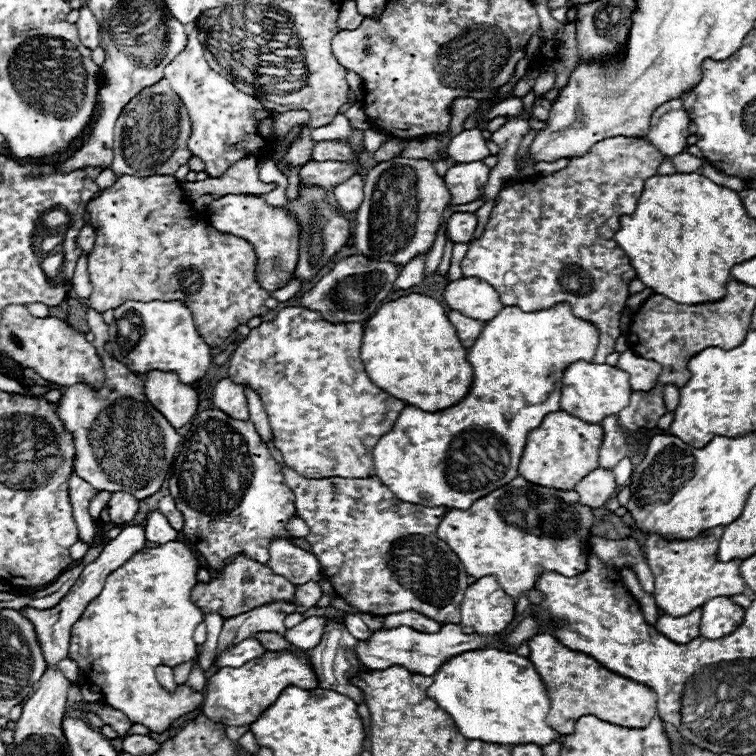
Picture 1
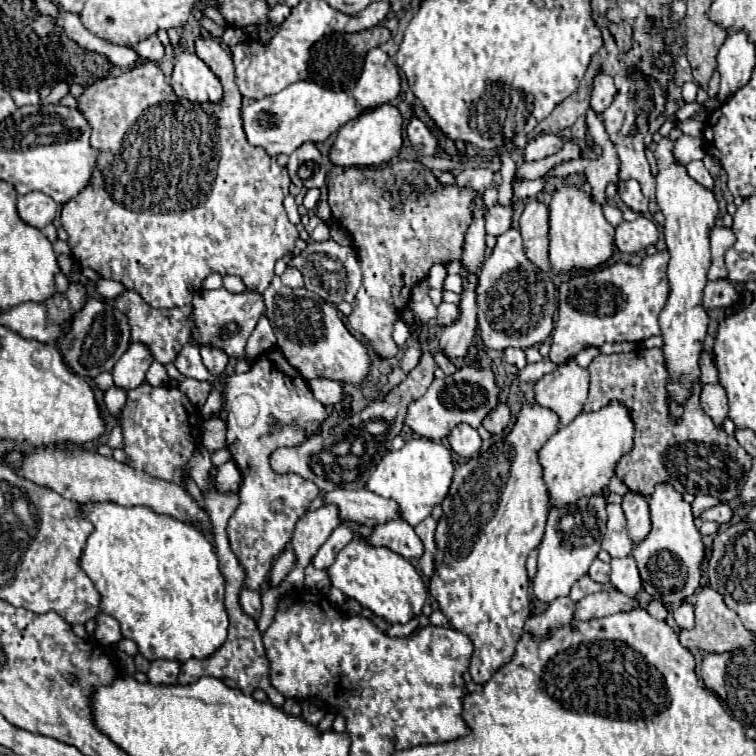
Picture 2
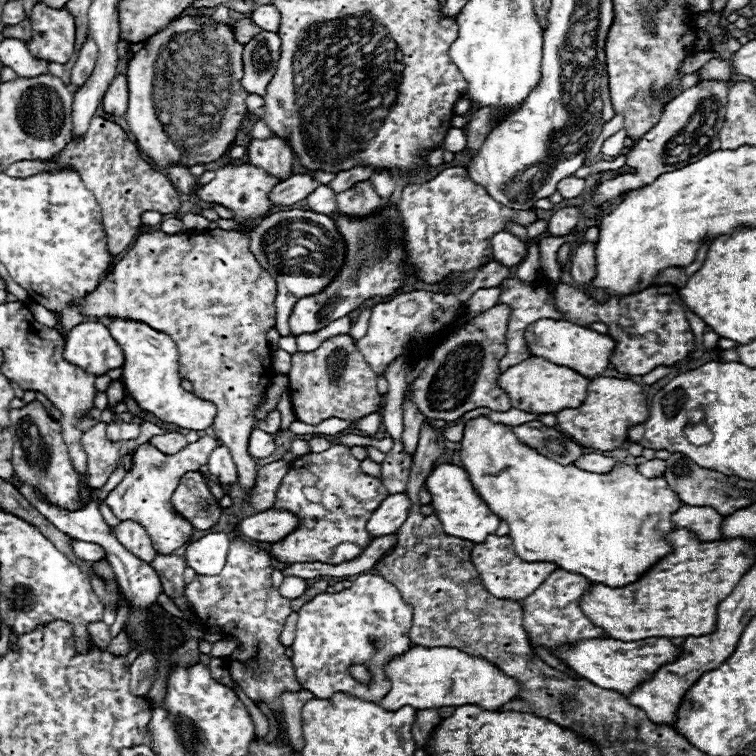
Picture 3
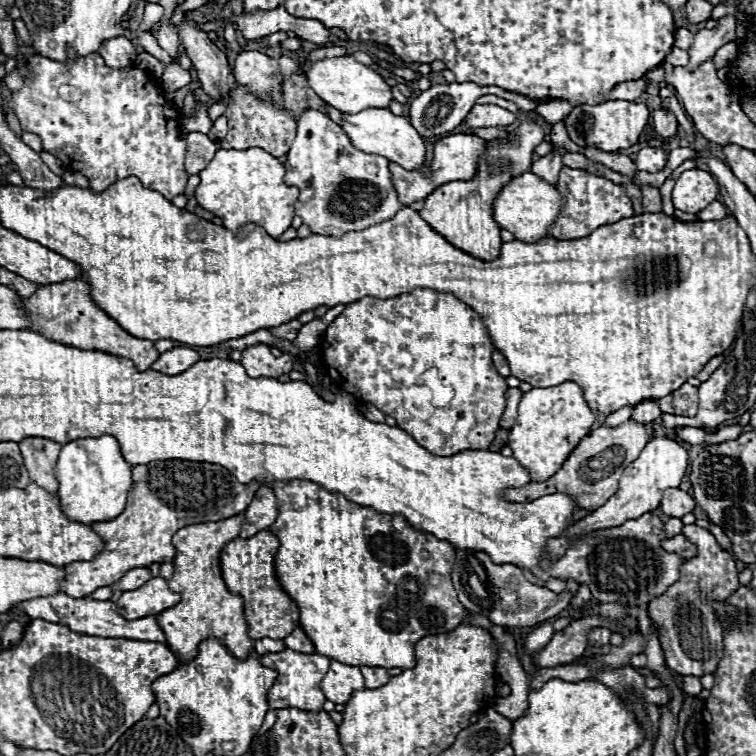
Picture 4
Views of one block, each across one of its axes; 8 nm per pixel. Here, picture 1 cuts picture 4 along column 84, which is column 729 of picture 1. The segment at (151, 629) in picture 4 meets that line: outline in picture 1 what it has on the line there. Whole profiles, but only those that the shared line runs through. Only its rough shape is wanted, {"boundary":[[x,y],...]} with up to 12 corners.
{"boundary":[[726,596],[702,606],[700,634],[716,640],[744,622]]}

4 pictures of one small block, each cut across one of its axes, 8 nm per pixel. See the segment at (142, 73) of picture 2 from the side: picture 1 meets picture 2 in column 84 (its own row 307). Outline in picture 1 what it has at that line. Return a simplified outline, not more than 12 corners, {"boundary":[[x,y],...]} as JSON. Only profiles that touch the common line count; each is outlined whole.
{"boundary":[[174,176],[88,204],[96,312],[180,300],[208,346],[264,316],[254,246]]}

